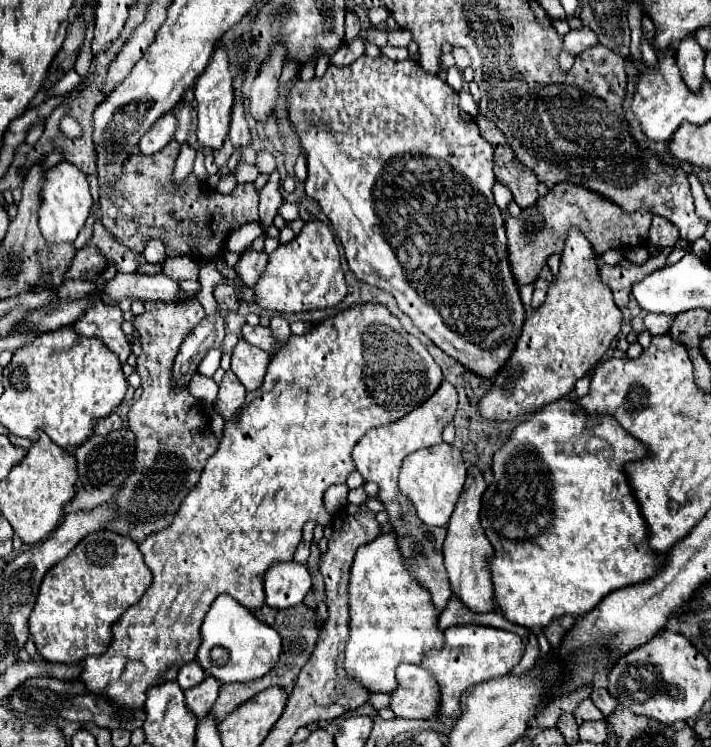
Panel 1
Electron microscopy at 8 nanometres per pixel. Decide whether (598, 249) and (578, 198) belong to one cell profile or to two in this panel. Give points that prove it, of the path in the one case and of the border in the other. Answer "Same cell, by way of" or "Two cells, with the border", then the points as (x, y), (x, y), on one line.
Same cell, by way of (597, 229)

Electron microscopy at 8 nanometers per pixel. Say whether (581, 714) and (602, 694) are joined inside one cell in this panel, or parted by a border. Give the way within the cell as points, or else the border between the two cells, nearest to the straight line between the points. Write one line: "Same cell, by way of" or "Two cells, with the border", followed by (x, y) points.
Two cells, with the border (590, 698), (593, 700), (593, 703), (597, 706), (597, 709), (600, 709), (603, 712), (604, 718)

